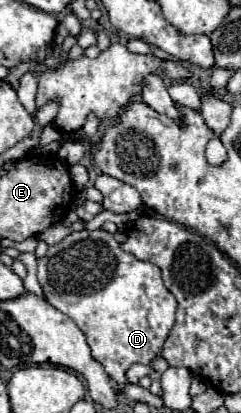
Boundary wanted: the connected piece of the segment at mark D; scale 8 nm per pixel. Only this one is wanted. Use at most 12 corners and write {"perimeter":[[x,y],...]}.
{"perimeter":[[83,229],[39,259],[123,393],[175,325],[161,271]]}

